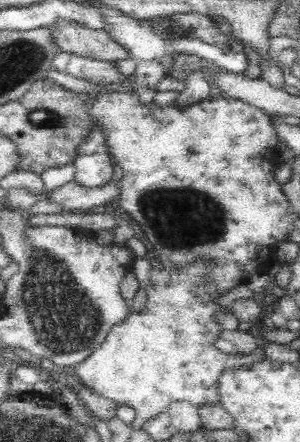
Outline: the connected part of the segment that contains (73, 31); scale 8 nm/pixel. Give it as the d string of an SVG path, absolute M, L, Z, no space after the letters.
M62 19L44 27L49 31L49 39L65 52L80 57L97 58L98 60L121 60L129 52L117 44L105 31L94 31L83 27L75 21Z

